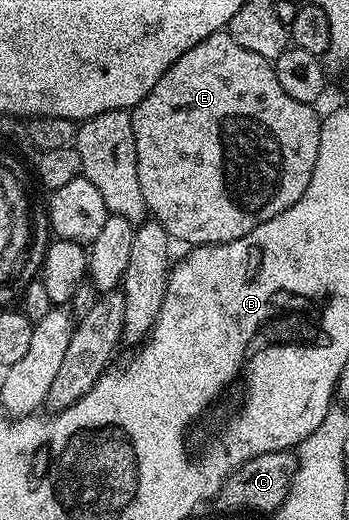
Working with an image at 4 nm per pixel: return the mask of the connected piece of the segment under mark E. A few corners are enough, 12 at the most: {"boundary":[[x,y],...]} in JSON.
{"boundary":[[228,30],[132,108],[148,214],[188,245],[291,209],[320,114]]}

